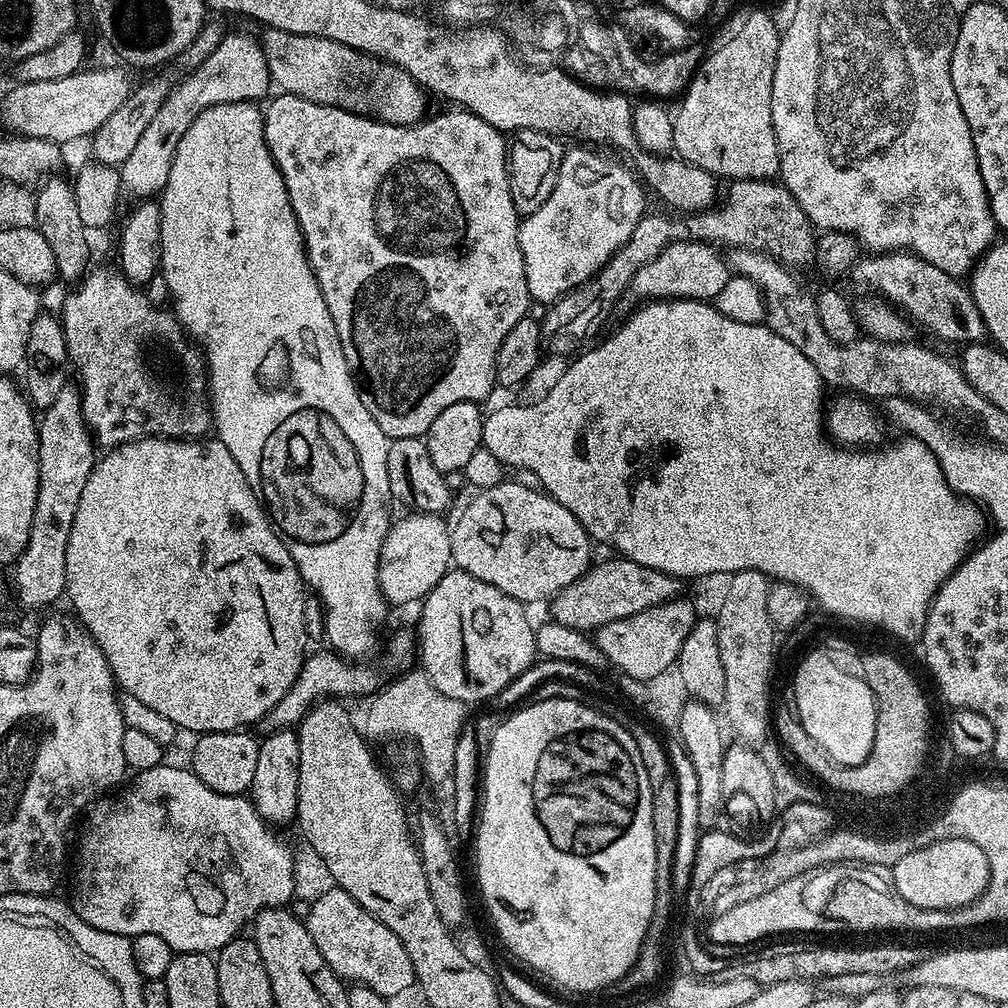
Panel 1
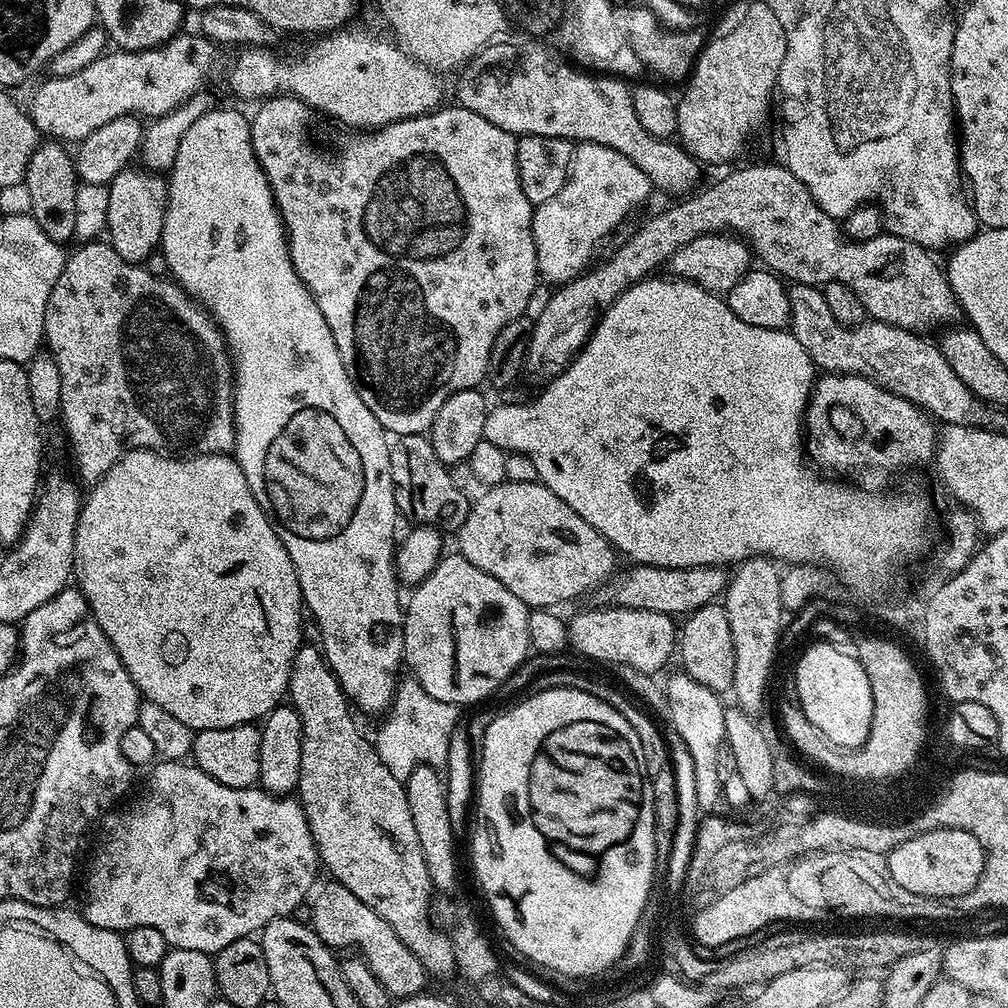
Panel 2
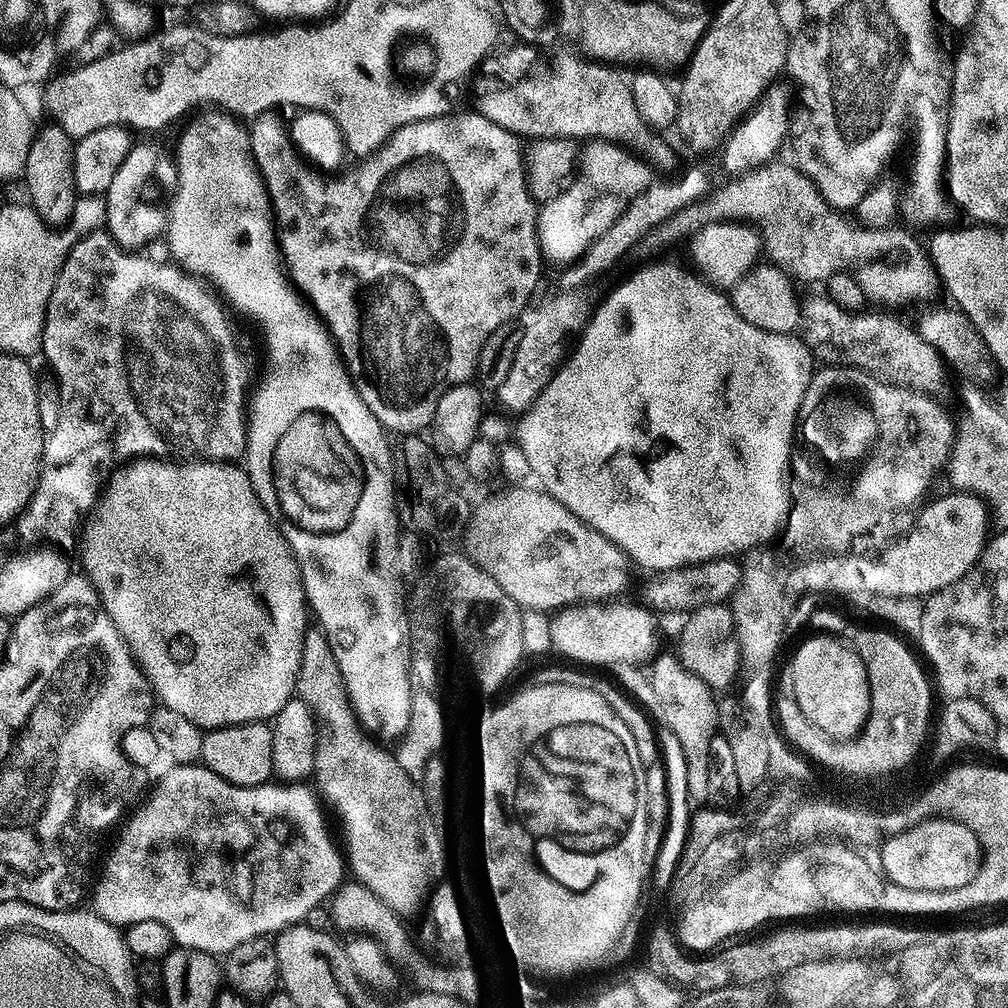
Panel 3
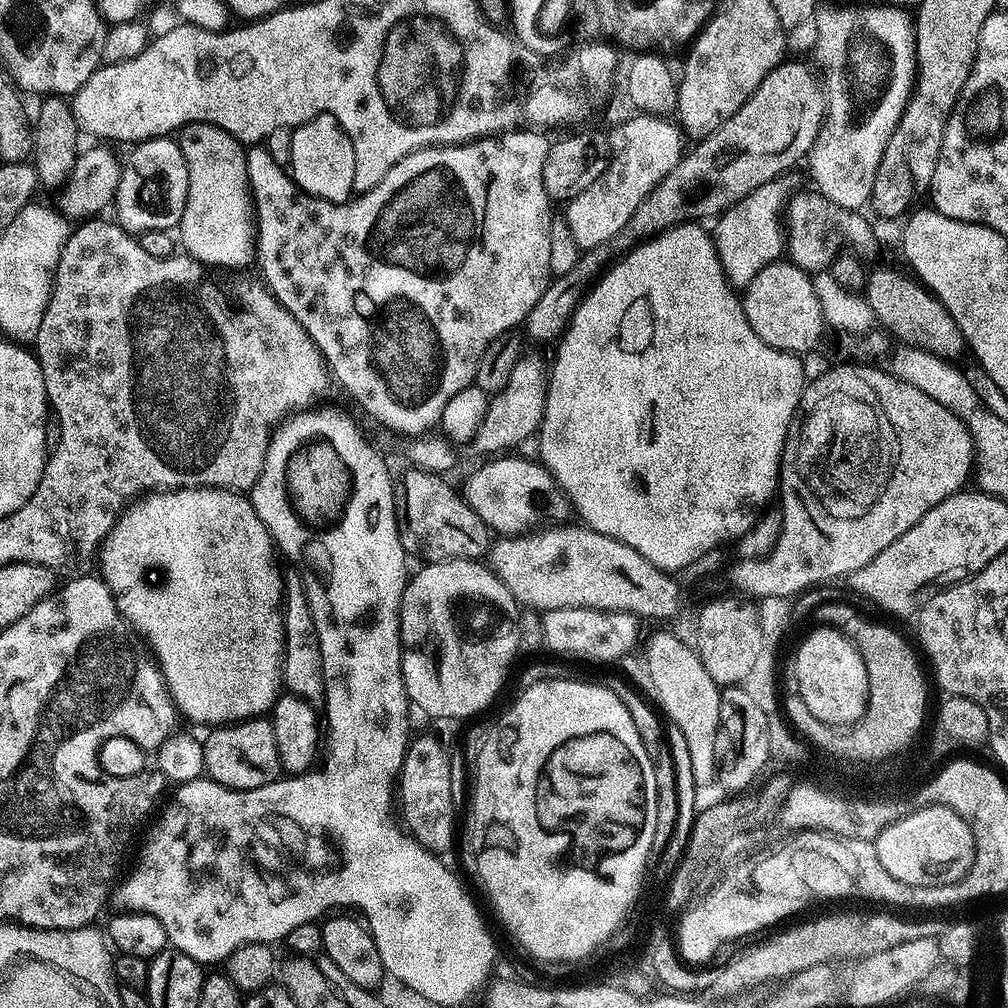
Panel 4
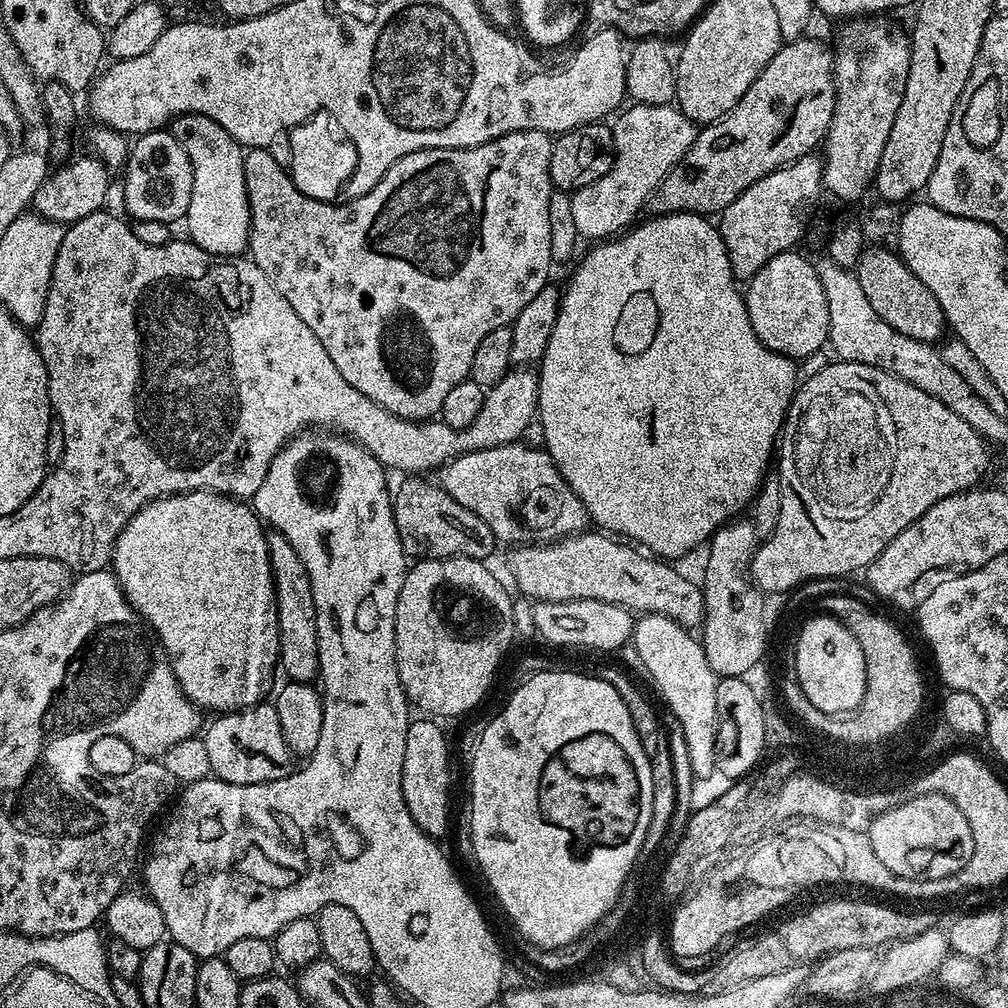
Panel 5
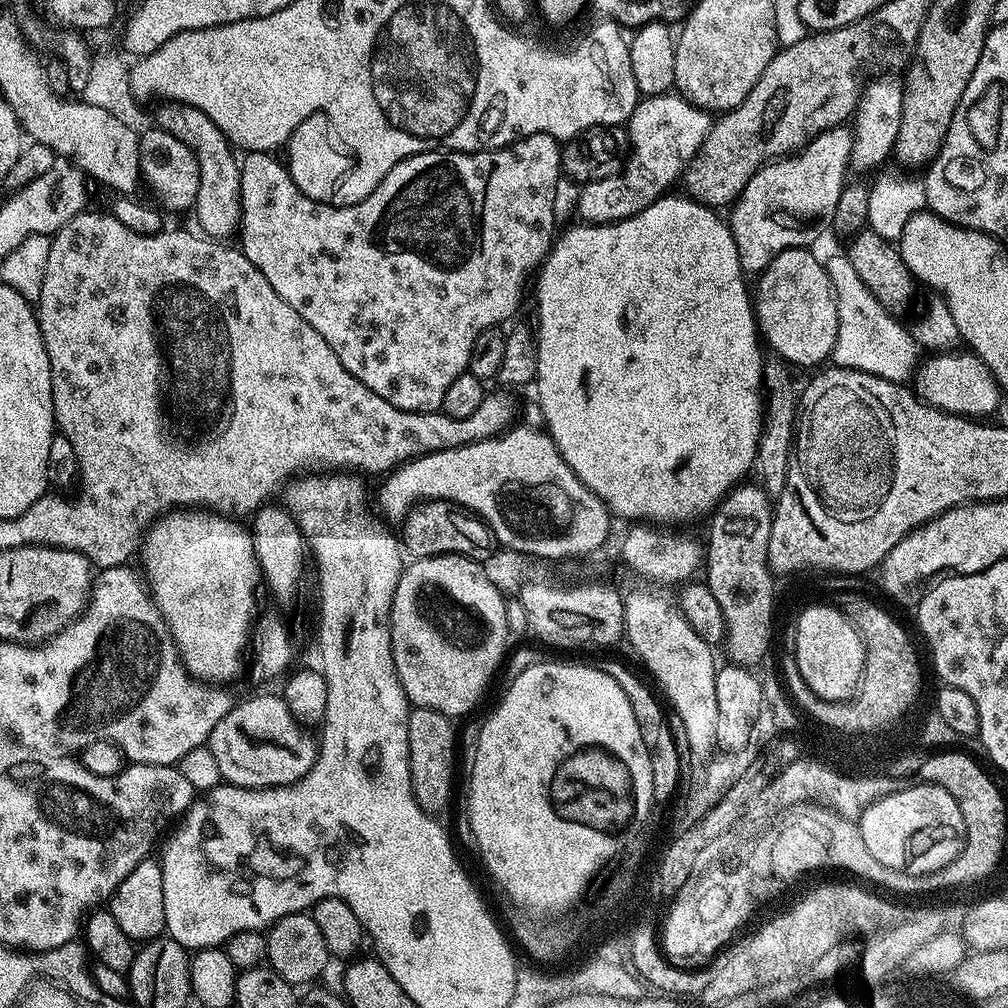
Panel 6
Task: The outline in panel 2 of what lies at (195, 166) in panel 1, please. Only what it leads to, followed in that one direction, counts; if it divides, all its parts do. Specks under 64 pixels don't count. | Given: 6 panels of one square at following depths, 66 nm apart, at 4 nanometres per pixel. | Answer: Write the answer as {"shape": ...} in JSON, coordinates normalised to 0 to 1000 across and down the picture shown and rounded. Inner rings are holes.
{"shape":[[[214,105],[214,106],[211,106],[211,107],[210,107],[210,108],[209,108],[209,109],[207,109],[207,110],[204,110],[204,111],[201,111],[201,112],[200,112],[200,113],[199,113],[199,115],[198,115],[198,116],[197,116],[197,117],[196,117],[196,121],[192,121],[192,125],[188,125],[188,129],[185,129],[185,133],[184,133],[184,134],[183,134],[183,136],[182,136],[182,137],[181,137],[181,141],[180,141],[180,142],[179,142],[179,144],[178,144],[178,145],[177,145],[177,153],[176,153],[176,154],[175,154],[175,156],[174,156],[174,157],[173,157],[173,161],[172,161],[172,162],[171,162],[171,165],[170,165],[170,168],[169,168],[169,178],[168,178],[168,179],[167,179],[167,206],[166,206],[166,208],[164,208],[164,209],[163,209],[163,227],[162,227],[162,228],[161,228],[161,236],[160,236],[160,237],[159,237],[159,246],[160,246],[160,247],[161,247],[161,249],[162,249],[162,251],[163,251],[163,255],[164,255],[164,256],[165,256],[165,260],[166,260],[166,261],[167,261],[167,265],[166,265],[166,269],[167,269],[167,270],[168,270],[168,271],[169,271],[169,274],[170,274],[170,277],[172,277],[172,278],[174,278],[174,279],[175,279],[175,281],[176,281],[176,282],[178,282],[178,283],[179,283],[179,285],[180,285],[180,286],[182,286],[182,287],[183,287],[183,289],[184,289],[184,290],[186,290],[186,291],[187,291],[187,293],[188,293],[188,295],[189,295],[189,297],[190,297],[190,298],[191,298],[191,299],[193,299],[193,297],[194,297],[194,298],[199,298],[199,300],[200,300],[200,301],[202,301],[202,302],[203,302],[203,304],[204,304],[204,305],[206,305],[206,310],[207,310],[207,312],[208,312],[208,313],[210,313],[210,313],[211,313],[211,315],[212,315],[212,316],[214,316],[214,321],[215,321],[215,322],[213,322],[213,324],[214,324],[214,325],[215,325],[215,326],[217,326],[217,328],[219,328],[219,329],[221,329],[221,331],[222,331],[222,340],[223,340],[223,342],[224,342],[224,348],[225,348],[225,350],[226,350],[226,352],[227,352],[227,354],[228,354],[228,361],[229,361],[229,364],[231,364],[231,363],[232,363],[232,364],[234,364],[234,369],[233,369],[233,368],[232,368],[232,396],[231,396],[231,399],[230,399],[230,408],[231,408],[231,410],[232,410],[232,412],[233,412],[233,415],[234,415],[234,442],[233,442],[233,445],[232,445],[232,455],[233,455],[233,456],[234,456],[234,457],[235,457],[235,458],[237,458],[237,459],[238,459],[238,465],[239,465],[239,466],[240,466],[240,470],[244,470],[244,478],[245,478],[245,479],[246,479],[246,481],[247,481],[247,482],[248,482],[248,486],[249,486],[249,487],[250,487],[250,489],[251,489],[251,490],[252,490],[252,494],[253,494],[253,495],[254,495],[254,496],[255,496],[255,498],[257,498],[257,500],[258,500],[258,501],[259,501],[259,502],[261,502],[261,503],[262,503],[262,506],[263,506],[263,508],[265,508],[265,509],[266,509],[266,511],[267,511],[267,513],[269,513],[269,515],[270,515],[270,521],[271,521],[271,522],[272,522],[272,526],[273,526],[273,527],[274,527],[274,529],[275,529],[275,530],[276,530],[276,534],[277,534],[277,535],[278,535],[278,537],[279,537],[279,538],[280,538],[280,542],[284,542],[284,546],[285,546],[285,547],[286,547],[286,549],[287,549],[287,550],[288,550],[288,554],[289,554],[289,555],[290,555],[290,557],[291,557],[291,558],[292,558],[292,562],[293,562],[293,563],[294,563],[294,568],[295,568],[295,569],[296,569],[296,573],[297,573],[297,574],[298,574],[298,588],[299,588],[299,589],[300,589],[300,590],[301,590],[301,591],[302,591],[302,597],[303,597],[303,600],[304,600],[304,603],[305,603],[305,606],[306,606],[306,607],[307,607],[307,608],[308,608],[308,611],[309,611],[309,607],[308,607],[308,606],[310,606],[310,611],[311,611],[311,613],[312,613],[312,614],[313,614],[313,619],[314,619],[314,621],[315,621],[315,622],[317,622],[317,631],[318,631],[318,633],[319,633],[319,634],[321,634],[321,639],[320,639],[320,638],[319,638],[319,646],[320,646],[320,649],[321,649],[321,654],[322,654],[322,655],[324,655],[324,657],[325,657],[325,660],[326,660],[326,661],[328,661],[328,663],[329,663],[329,665],[330,665],[330,667],[332,667],[332,668],[333,668],[333,674],[334,674],[334,675],[336,675],[336,676],[337,676],[337,679],[338,679],[338,681],[339,681],[339,682],[341,682],[341,688],[342,688],[342,688],[344,688],[344,689],[345,689],[345,692],[346,692],[346,695],[348,695],[348,697],[349,697],[349,698],[350,698],[350,699],[352,699],[352,701],[353,701],[353,702],[354,702],[354,703],[356,703],[356,705],[357,705],[357,702],[358,702],[358,704],[359,704],[359,705],[361,705],[361,706],[377,706],[377,705],[379,705],[379,704],[380,704],[380,702],[383,702],[383,704],[385,704],[385,703],[388,703],[388,702],[389,702],[389,701],[390,701],[390,695],[391,695],[391,691],[392,691],[392,689],[393,689],[393,685],[394,685],[394,680],[395,680],[395,672],[394,672],[394,673],[393,673],[393,666],[395,666],[395,665],[396,665],[396,663],[397,663],[397,659],[398,659],[398,663],[399,663],[399,656],[400,656],[400,655],[401,655],[401,654],[402,654],[402,650],[401,650],[401,612],[402,612],[402,610],[403,610],[403,607],[402,607],[402,604],[401,604],[401,603],[400,603],[400,602],[399,602],[399,591],[398,591],[398,595],[397,595],[397,583],[398,583],[398,580],[397,580],[397,579],[396,579],[396,578],[395,578],[395,572],[394,572],[394,570],[393,570],[393,546],[394,546],[394,543],[395,543],[395,531],[394,531],[394,532],[393,532],[393,512],[394,512],[394,513],[395,513],[395,505],[394,505],[394,502],[393,502],[393,487],[392,487],[392,486],[391,486],[391,482],[390,482],[390,481],[389,481],[389,449],[388,449],[388,447],[387,447],[387,433],[386,433],[386,430],[384,430],[384,429],[382,429],[382,428],[381,428],[381,425],[380,425],[380,423],[379,423],[379,422],[378,422],[378,421],[377,421],[377,420],[376,420],[376,419],[375,419],[375,415],[371,415],[371,411],[370,411],[370,410],[369,410],[369,408],[368,408],[368,407],[367,407],[367,403],[363,403],[363,399],[359,399],[359,395],[358,395],[358,394],[357,394],[357,392],[356,392],[356,391],[355,391],[355,387],[354,387],[354,386],[353,386],[353,380],[352,380],[352,379],[351,379],[351,378],[350,378],[350,377],[349,377],[349,376],[348,376],[348,375],[347,375],[347,371],[346,371],[346,370],[345,370],[345,368],[344,368],[344,367],[343,367],[343,363],[342,363],[342,362],[341,362],[341,360],[340,360],[340,359],[339,359],[339,351],[335,351],[335,343],[334,343],[334,342],[333,342],[333,340],[332,340],[332,339],[331,339],[331,331],[330,331],[330,330],[329,330],[329,328],[328,328],[328,327],[327,327],[327,323],[326,323],[326,322],[325,322],[325,320],[324,320],[324,319],[323,319],[323,315],[322,315],[322,314],[321,314],[321,313],[320,313],[320,312],[319,312],[319,308],[318,308],[318,307],[317,307],[317,305],[316,305],[316,304],[315,304],[315,300],[314,300],[314,299],[313,299],[313,297],[313,297],[313,296],[311,296],[311,294],[310,294],[310,289],[309,289],[309,288],[308,288],[308,287],[306,287],[306,285],[304,285],[304,284],[303,284],[303,282],[302,282],[302,277],[300,277],[300,275],[299,275],[299,274],[297,274],[297,272],[296,272],[296,271],[295,271],[295,270],[294,270],[294,269],[293,269],[293,268],[292,268],[292,264],[291,264],[291,263],[290,263],[290,257],[289,257],[289,256],[288,256],[288,252],[287,252],[287,251],[286,251],[286,235],[285,235],[285,233],[284,233],[284,231],[283,231],[283,229],[282,229],[282,219],[281,219],[281,218],[279,218],[279,217],[278,217],[278,209],[276,209],[276,207],[274,207],[274,198],[273,198],[273,196],[272,196],[272,195],[270,195],[270,186],[269,186],[269,185],[268,185],[268,184],[266,184],[266,178],[265,178],[265,177],[264,177],[264,173],[263,173],[263,172],[262,172],[262,169],[261,169],[261,167],[260,167],[260,165],[259,165],[259,164],[258,164],[258,161],[257,161],[257,159],[256,159],[256,157],[255,157],[255,156],[254,156],[254,153],[253,153],[253,151],[252,151],[252,145],[251,145],[251,144],[250,144],[250,124],[249,124],[249,122],[248,122],[248,119],[247,119],[247,116],[246,116],[246,115],[245,115],[245,114],[244,114],[244,115],[243,115],[243,116],[242,116],[242,115],[241,115],[241,113],[240,113],[240,112],[238,112],[238,111],[233,111],[233,109],[232,109],[232,108],[230,108],[230,107],[217,107],[217,105]]]}

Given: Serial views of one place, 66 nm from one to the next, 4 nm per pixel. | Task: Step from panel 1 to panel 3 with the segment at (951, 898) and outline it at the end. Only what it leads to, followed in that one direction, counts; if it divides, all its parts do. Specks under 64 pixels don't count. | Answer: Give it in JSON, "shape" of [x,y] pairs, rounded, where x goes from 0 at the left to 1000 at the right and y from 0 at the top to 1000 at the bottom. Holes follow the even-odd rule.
{"shape":[[[943,812],[916,813],[872,838],[871,852],[878,869],[899,883],[950,883],[970,867],[972,836],[959,816]]]}

